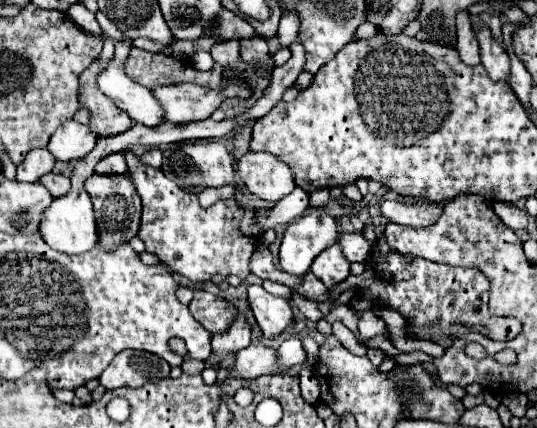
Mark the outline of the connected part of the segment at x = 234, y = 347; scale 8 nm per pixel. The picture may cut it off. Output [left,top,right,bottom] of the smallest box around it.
[206,313,250,367]

